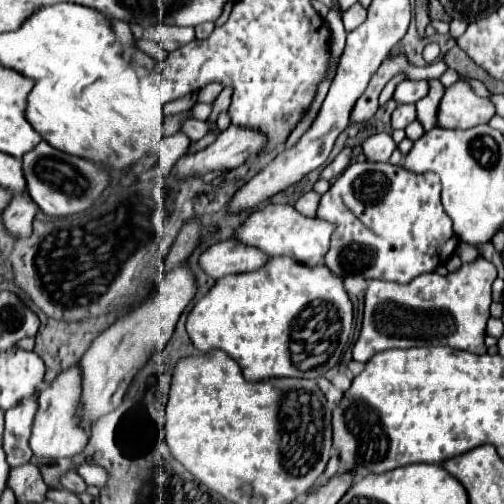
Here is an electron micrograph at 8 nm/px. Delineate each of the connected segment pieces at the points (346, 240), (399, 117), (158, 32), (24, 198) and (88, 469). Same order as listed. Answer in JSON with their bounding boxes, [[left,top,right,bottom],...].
[[318,162,458,284],[392,104,416,128],[144,26,194,52],[4,192,40,238],[78,464,106,488]]

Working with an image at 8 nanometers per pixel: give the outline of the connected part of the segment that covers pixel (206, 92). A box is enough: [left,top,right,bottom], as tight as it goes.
[198,82,222,102]

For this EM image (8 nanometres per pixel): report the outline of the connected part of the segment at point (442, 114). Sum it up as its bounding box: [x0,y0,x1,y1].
[438,80,496,128]

